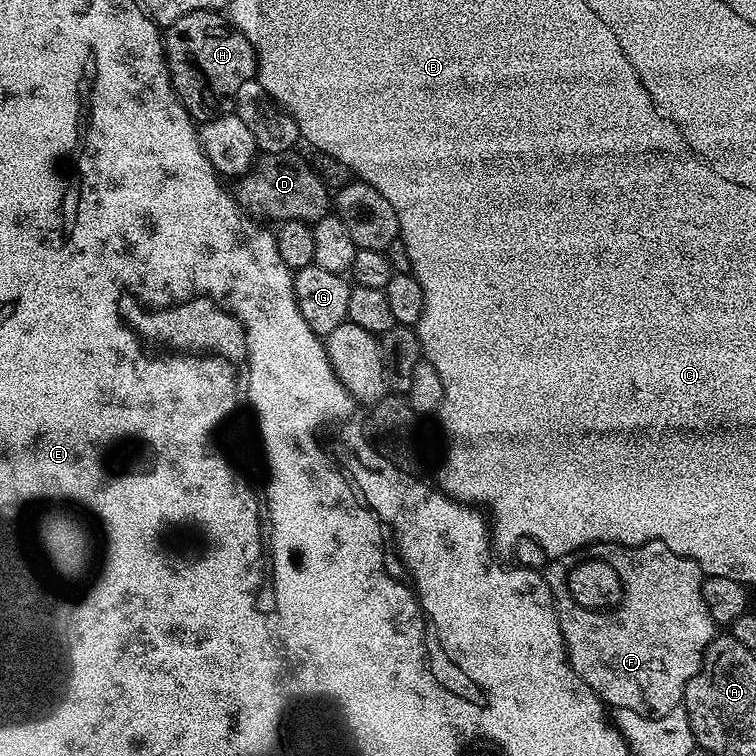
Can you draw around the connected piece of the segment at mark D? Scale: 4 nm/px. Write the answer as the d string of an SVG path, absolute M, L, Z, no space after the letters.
M264 154L251 172L239 181L241 208L253 217L269 216L272 222L307 220L315 222L330 212L330 189L307 159L297 154Z

